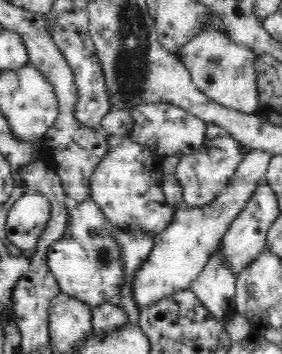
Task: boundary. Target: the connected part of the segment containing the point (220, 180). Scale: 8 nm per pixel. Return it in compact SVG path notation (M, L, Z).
M222 133L213 139L207 139L195 152L180 157L174 175L182 188L184 206L191 208L207 207L225 190L235 174L240 160L247 154L249 148L241 145L231 135Z

